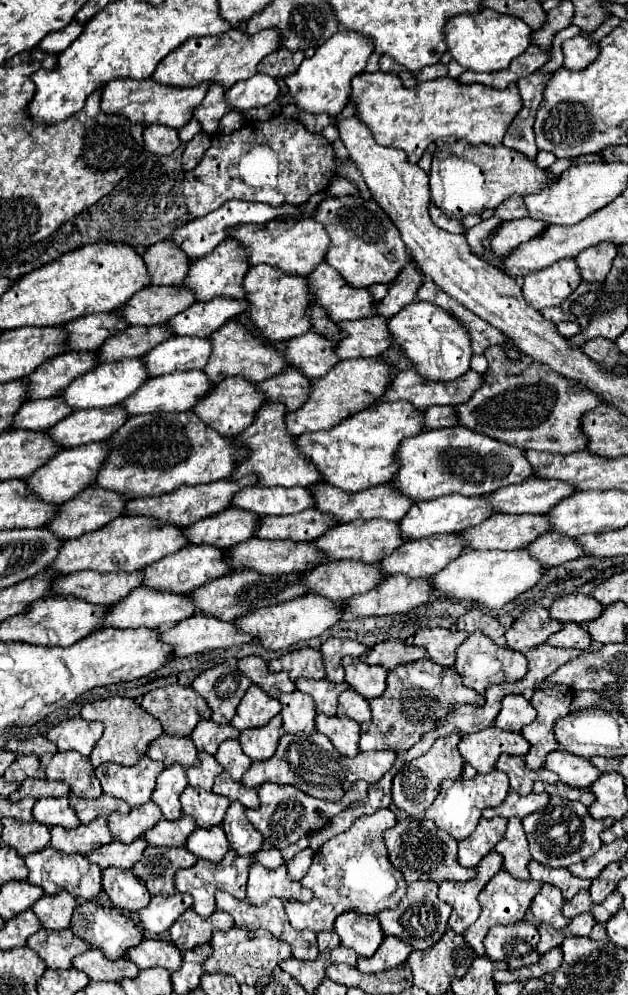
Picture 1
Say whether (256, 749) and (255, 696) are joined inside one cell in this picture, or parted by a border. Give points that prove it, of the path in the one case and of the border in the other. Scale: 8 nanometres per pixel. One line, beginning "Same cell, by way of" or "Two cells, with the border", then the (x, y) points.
Two cells, with the border (241, 733), (244, 730), (264, 726), (264, 724), (270, 722), (270, 720), (272, 720), (274, 716), (277, 716), (280, 713)

